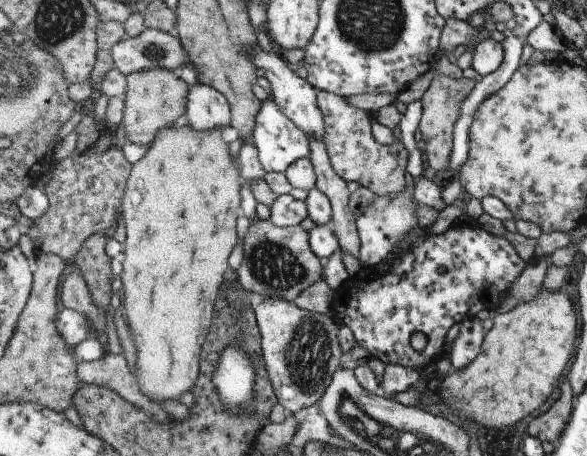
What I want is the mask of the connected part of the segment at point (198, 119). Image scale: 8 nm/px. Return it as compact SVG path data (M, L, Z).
M205 83L190 89L184 121L197 130L224 129L232 124L232 106L220 90Z

